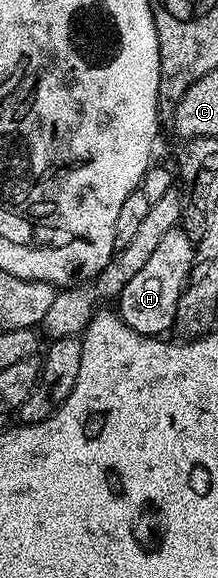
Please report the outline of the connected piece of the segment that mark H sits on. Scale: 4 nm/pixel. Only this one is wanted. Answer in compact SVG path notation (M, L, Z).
M180 228L167 232L167 236L159 240L147 264L143 264L142 270L128 282L127 288L123 288L115 300L115 312L123 324L127 324L127 328L146 336L165 336L168 330L174 329L179 296L193 267L194 245L194 239Z

